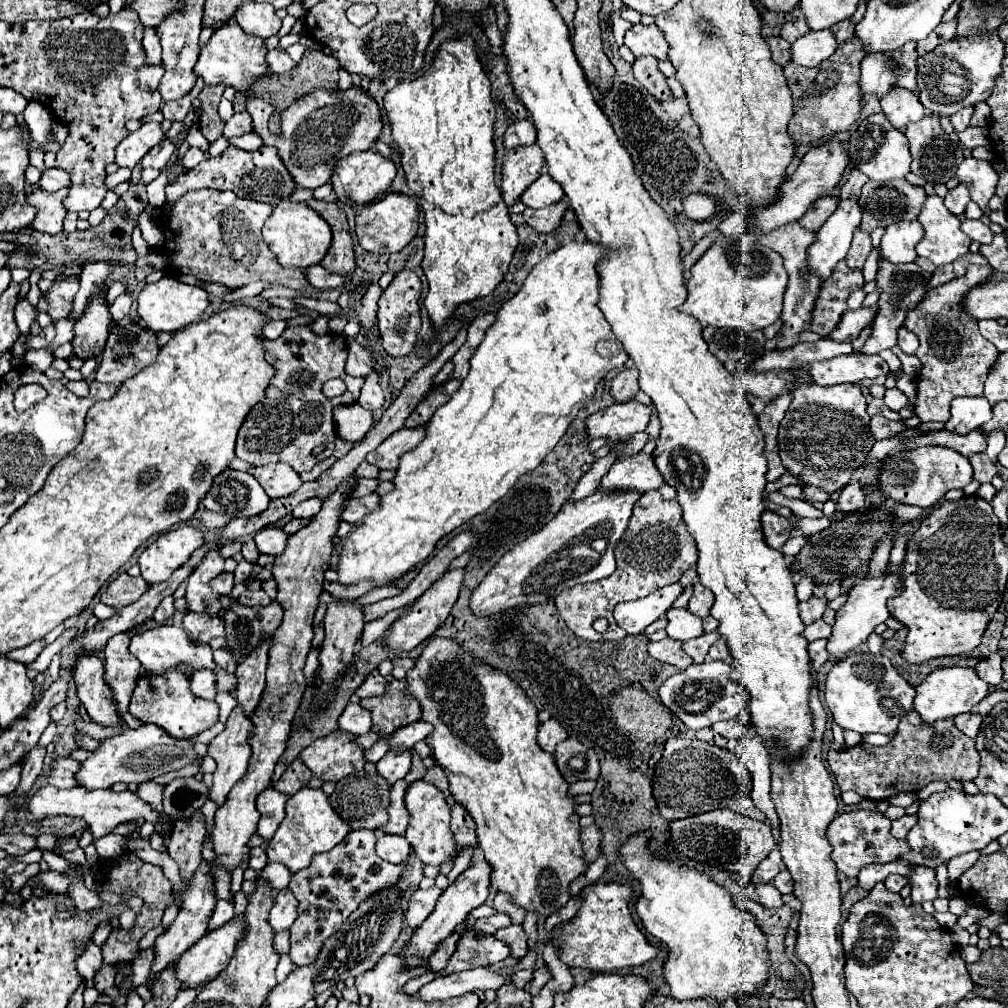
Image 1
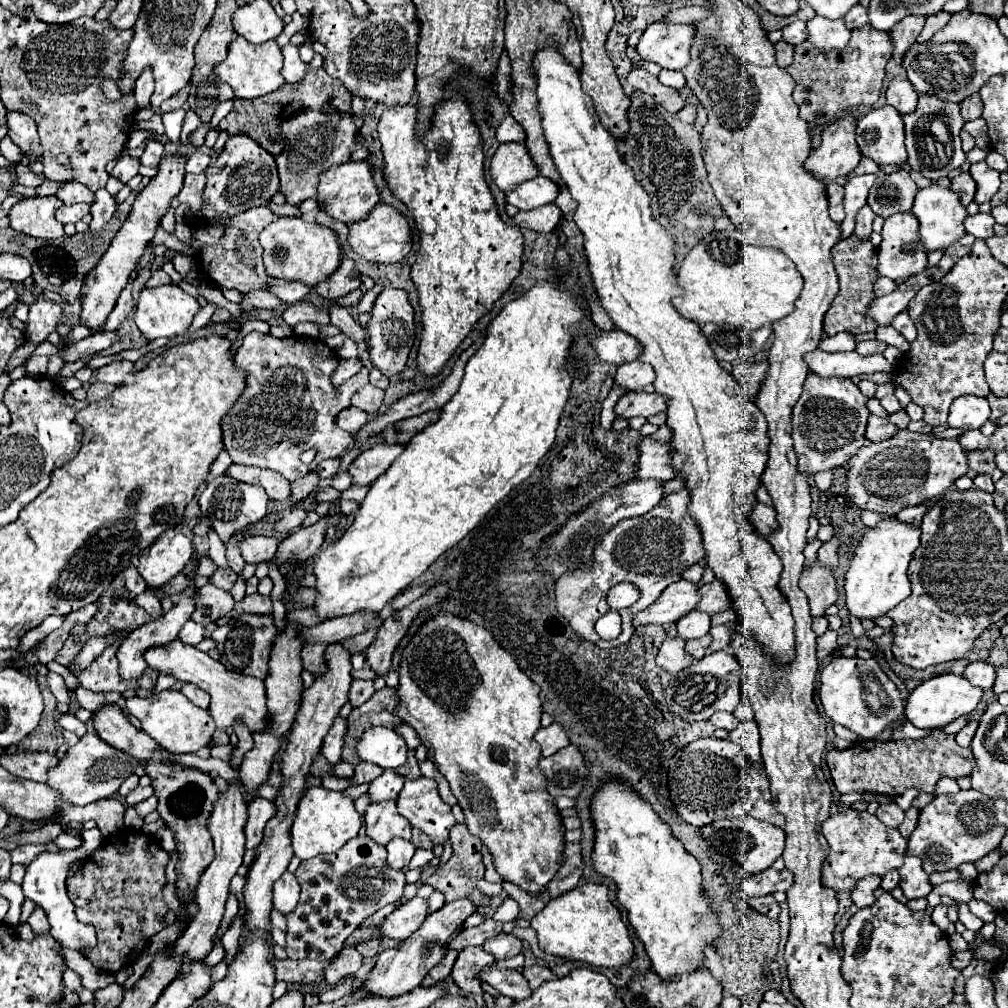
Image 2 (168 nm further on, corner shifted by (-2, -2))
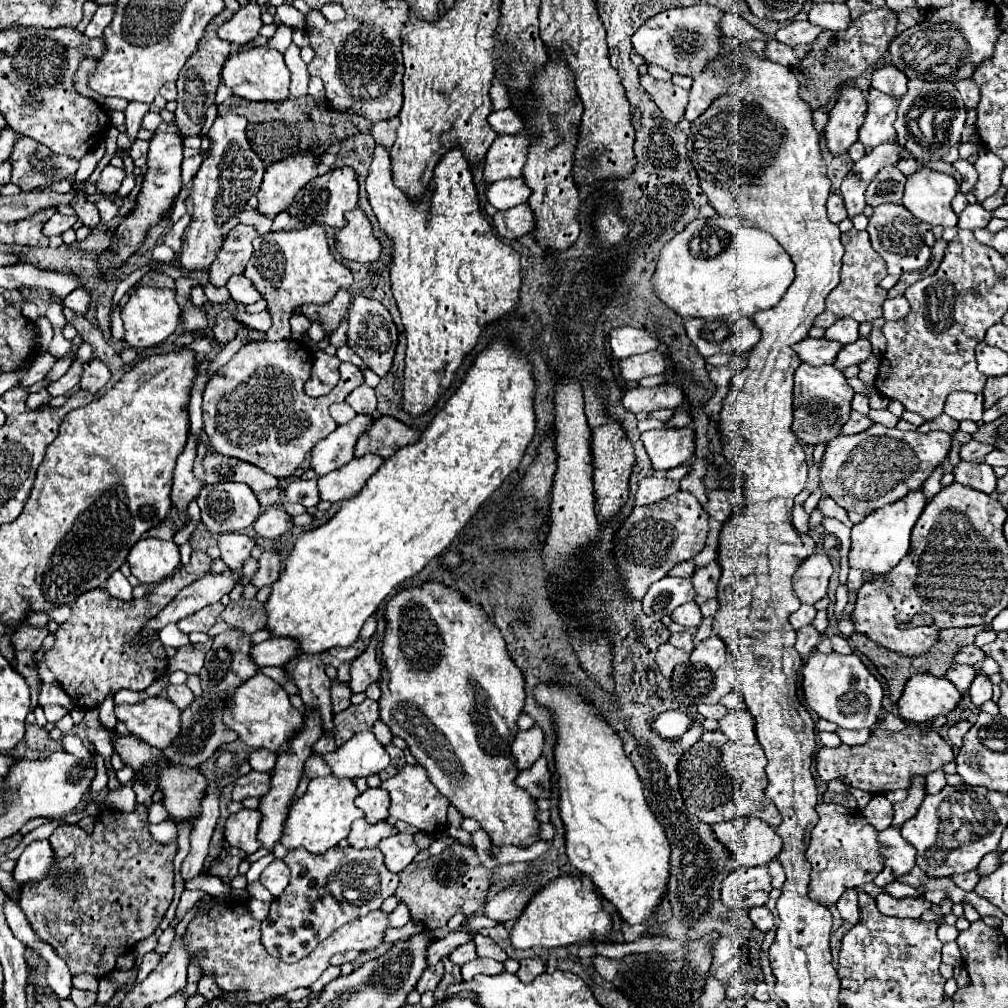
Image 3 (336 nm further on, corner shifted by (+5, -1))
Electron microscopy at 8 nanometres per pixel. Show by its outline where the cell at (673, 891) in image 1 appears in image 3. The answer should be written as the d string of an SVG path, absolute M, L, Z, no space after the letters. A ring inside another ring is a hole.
M537 685L535 699L553 709L557 725L555 763L559 773L561 817L567 831L567 857L589 875L599 893L615 905L629 925L645 925L657 915L671 877L671 845L665 829L647 807L641 779L623 753L615 731L595 709L581 703L579 691Z

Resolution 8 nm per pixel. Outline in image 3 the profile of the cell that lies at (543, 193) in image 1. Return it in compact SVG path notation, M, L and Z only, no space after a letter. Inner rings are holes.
M505 179L505 181L495 181L487 189L487 199L495 209L511 209L521 203L527 203L531 197L531 189L525 185L525 181L519 179Z

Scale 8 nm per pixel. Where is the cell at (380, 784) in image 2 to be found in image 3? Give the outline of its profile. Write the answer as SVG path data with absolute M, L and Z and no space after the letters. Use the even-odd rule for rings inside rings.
M381 787L367 789L355 799L355 805L363 809L367 821L381 821L387 817L389 793L385 793L385 789L381 789Z

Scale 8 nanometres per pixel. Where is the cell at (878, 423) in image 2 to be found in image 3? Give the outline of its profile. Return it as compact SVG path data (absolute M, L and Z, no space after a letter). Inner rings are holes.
M851 411L851 419L843 425L841 433L843 433L843 435L855 435L855 433L861 433L861 431L869 429L871 425L873 425L873 421L871 421L867 415L857 413L857 411Z

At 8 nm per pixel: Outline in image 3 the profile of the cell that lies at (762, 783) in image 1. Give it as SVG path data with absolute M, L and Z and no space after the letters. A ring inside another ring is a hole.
M735 709L729 711L727 717L719 721L719 729L727 735L729 741L741 743L741 745L753 745L757 743L755 737L755 723L747 709Z

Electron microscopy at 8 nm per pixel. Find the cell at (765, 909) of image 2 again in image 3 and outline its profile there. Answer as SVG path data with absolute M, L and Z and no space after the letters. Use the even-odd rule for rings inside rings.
M763 905L763 907L753 907L753 909L749 911L749 917L751 917L753 925L755 925L757 929L765 931L765 933L773 927L773 915L771 915L771 911L769 911L765 905Z

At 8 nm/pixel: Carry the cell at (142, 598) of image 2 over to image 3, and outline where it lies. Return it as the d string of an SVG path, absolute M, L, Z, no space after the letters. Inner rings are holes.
M115 571L109 579L107 579L107 591L121 599L121 601L133 601L133 587L127 581L127 577L121 571Z

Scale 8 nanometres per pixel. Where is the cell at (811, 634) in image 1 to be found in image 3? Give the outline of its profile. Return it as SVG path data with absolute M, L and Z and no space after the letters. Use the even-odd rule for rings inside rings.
M801 605L795 613L793 613L793 617L789 617L789 621L791 621L791 625L793 625L793 629L801 629L801 627L805 627L805 625L811 625L811 621L815 619L815 607L813 605Z

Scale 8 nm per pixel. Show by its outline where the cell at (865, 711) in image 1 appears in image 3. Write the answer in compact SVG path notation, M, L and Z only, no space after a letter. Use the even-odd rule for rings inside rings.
M813 651L803 667L803 691L809 709L843 729L871 729L879 719L883 687L855 653L839 655L833 651L825 655Z

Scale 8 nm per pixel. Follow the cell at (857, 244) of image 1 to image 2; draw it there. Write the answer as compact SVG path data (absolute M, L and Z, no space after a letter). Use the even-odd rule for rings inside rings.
M862 206L856 214L856 236L858 238L870 238L872 234L872 220L874 220L874 212L870 210L870 206Z

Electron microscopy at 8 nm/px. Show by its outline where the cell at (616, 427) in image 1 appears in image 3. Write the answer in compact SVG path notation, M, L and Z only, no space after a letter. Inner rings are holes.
M657 385L657 387L637 387L625 391L621 399L623 407L631 413L651 413L657 409L677 409L683 403L683 393L675 385Z

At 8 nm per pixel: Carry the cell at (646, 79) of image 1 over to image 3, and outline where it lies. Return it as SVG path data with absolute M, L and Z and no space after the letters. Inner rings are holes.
M649 73L641 75L641 87L649 93L649 97L657 103L663 117L671 123L677 123L687 107L689 91L673 85L671 81L657 81Z

